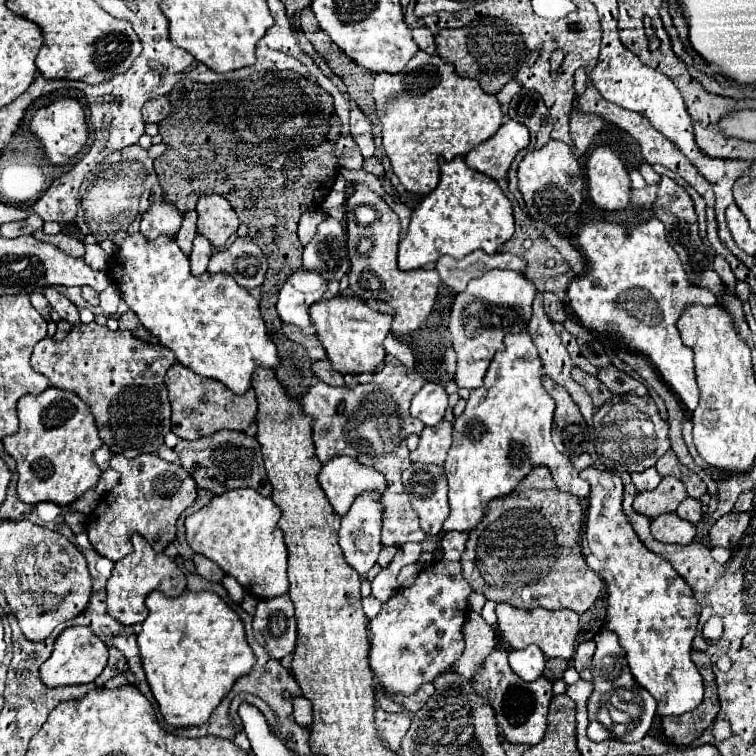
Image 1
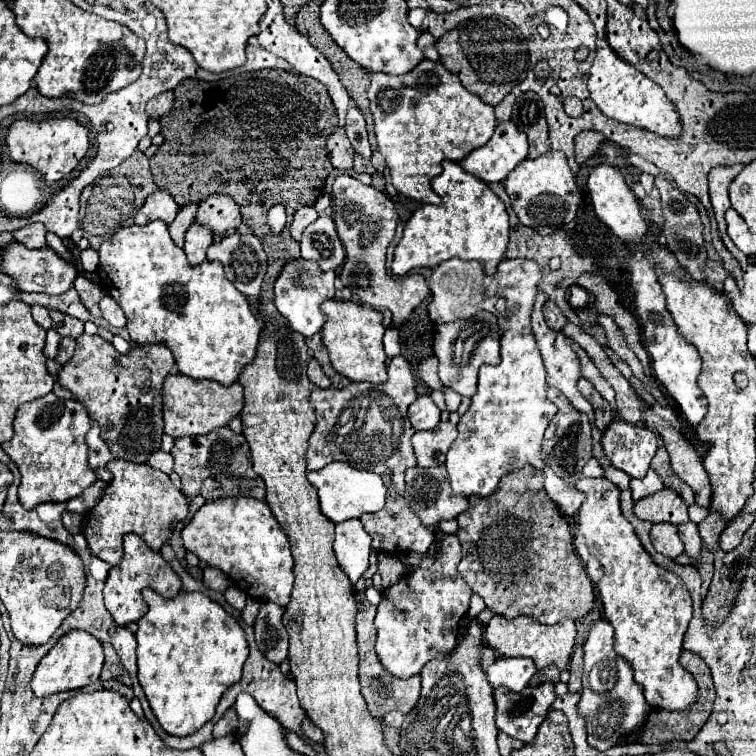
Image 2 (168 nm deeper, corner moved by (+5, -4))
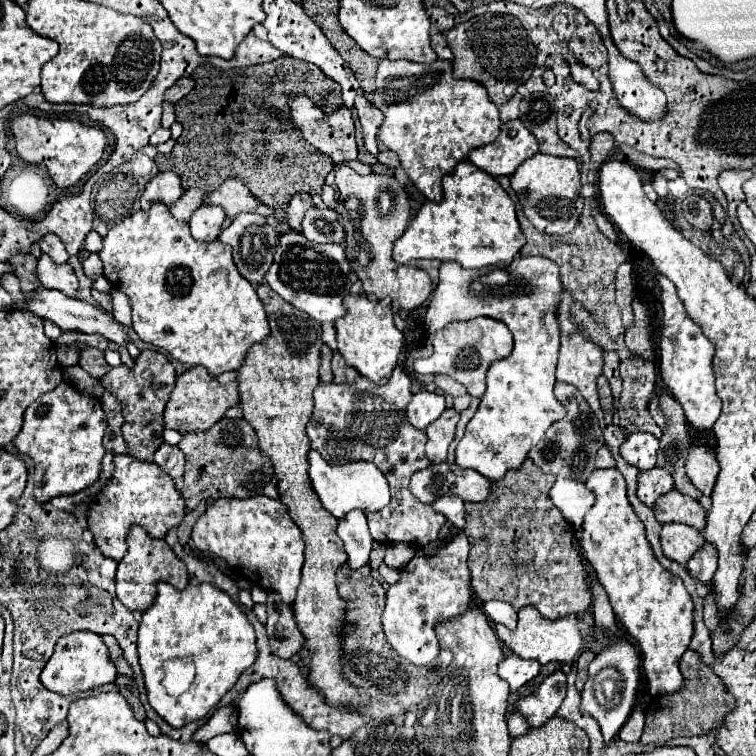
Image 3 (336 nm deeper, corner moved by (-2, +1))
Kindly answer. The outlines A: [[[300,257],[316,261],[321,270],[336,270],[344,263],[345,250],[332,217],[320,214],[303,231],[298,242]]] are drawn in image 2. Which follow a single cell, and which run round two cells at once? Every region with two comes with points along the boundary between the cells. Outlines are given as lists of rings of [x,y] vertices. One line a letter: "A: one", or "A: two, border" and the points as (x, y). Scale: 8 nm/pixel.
A: one

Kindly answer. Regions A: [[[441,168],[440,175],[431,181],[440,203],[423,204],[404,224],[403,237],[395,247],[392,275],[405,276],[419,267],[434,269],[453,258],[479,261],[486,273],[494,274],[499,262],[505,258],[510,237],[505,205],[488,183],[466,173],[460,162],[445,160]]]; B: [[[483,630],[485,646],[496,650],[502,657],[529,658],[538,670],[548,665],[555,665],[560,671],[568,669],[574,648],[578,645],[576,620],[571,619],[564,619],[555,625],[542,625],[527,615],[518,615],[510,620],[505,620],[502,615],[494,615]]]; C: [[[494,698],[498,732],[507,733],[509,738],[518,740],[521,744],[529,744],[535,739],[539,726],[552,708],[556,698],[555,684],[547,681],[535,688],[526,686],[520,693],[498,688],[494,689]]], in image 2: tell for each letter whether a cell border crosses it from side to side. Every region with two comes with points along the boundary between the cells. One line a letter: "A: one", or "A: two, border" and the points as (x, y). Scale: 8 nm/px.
A: one
B: one
C: one

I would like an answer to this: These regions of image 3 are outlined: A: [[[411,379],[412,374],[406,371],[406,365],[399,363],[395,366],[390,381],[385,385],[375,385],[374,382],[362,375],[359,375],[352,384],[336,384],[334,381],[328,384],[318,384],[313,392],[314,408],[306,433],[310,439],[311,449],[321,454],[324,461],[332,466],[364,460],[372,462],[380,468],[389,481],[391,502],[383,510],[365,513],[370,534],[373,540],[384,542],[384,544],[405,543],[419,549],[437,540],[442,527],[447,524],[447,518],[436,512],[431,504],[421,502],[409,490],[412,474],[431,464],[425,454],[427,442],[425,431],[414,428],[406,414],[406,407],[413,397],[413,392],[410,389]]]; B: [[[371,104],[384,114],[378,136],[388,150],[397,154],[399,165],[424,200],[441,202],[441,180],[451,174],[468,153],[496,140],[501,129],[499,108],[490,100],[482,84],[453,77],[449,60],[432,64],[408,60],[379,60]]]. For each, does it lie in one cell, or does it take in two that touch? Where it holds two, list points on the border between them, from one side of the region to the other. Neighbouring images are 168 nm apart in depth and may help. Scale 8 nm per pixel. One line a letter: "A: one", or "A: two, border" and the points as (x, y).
A: one
B: one

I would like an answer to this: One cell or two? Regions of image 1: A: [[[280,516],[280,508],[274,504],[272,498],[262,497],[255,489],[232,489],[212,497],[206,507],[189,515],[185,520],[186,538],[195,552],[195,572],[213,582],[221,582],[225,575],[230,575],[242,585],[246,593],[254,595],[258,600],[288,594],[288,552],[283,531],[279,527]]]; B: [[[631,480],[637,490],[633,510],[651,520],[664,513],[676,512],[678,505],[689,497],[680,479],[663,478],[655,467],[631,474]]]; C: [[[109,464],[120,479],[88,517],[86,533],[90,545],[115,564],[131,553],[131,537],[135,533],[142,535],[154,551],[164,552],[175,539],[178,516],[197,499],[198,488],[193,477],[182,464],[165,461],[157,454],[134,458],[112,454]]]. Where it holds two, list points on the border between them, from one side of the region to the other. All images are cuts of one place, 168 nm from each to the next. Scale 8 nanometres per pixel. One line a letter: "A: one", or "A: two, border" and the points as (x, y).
A: two, border (195, 554), (203, 554), (212, 560), (225, 574)
B: two, border (662, 477), (653, 488), (637, 492)
C: one

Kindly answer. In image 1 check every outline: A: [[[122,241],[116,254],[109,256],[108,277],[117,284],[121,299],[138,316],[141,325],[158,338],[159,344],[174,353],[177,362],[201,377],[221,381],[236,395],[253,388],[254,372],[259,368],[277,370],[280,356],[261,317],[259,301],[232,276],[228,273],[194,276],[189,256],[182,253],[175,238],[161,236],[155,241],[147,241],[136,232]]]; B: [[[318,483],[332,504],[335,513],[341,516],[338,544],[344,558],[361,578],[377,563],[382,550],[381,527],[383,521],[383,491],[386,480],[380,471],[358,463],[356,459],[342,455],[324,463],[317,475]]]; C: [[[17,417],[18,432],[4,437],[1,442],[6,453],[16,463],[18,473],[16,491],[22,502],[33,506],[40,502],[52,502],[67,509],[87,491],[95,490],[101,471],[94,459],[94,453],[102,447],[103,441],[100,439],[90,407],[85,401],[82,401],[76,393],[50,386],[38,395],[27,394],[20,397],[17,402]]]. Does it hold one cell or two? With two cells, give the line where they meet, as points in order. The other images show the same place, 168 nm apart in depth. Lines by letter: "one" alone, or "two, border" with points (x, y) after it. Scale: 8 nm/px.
A: one
B: two, border (382, 492), (375, 489), (363, 491), (341, 516)
C: one

